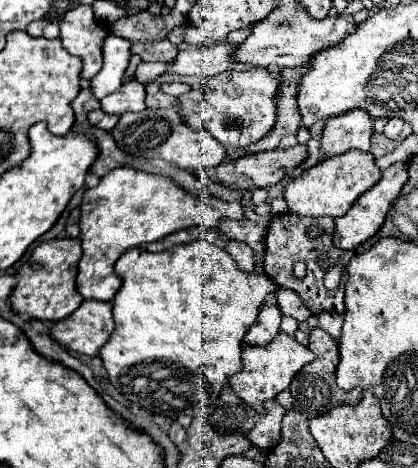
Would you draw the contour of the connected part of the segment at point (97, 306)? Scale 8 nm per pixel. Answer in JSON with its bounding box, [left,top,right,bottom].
[51,300,113,356]

